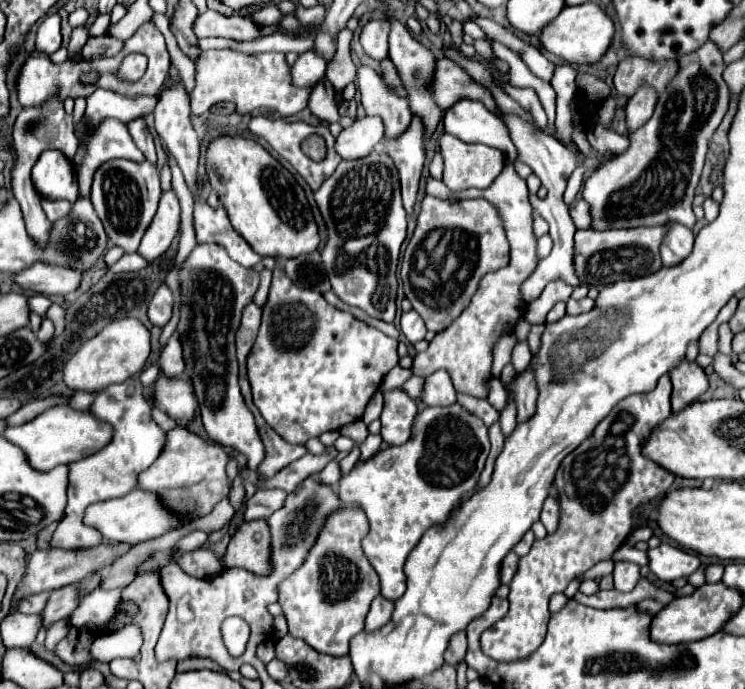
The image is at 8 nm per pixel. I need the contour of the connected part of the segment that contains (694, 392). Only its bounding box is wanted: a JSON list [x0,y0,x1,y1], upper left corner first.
[669,358,707,410]

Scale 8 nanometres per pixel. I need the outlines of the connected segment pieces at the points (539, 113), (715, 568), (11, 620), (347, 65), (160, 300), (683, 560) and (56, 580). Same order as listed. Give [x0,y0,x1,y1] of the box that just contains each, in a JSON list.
[[503,84,547,130],[705,564,724,583],[1,612,41,648],[327,30,355,96],[147,284,173,328],[649,544,701,582],[13,542,133,610]]

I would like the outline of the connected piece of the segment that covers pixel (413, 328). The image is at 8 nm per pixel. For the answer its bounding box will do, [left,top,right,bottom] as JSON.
[401,310,425,344]

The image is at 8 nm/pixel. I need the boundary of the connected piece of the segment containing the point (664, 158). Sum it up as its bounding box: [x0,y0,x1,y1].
[583,42,729,230]

